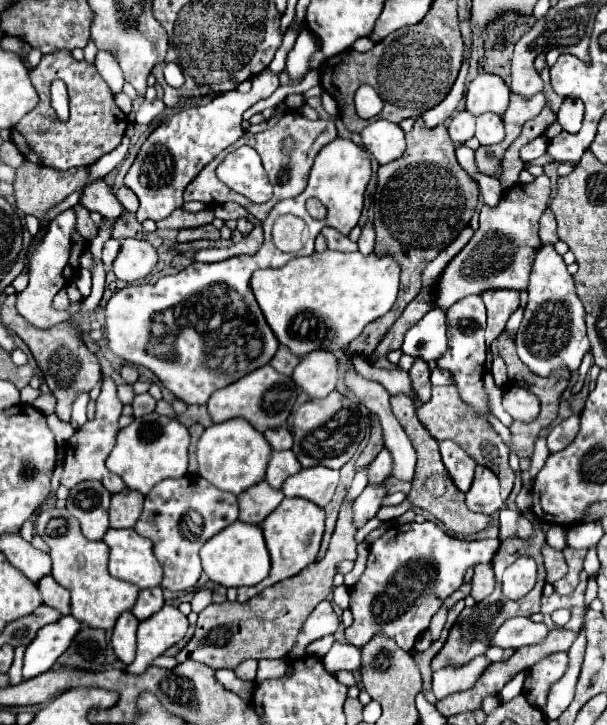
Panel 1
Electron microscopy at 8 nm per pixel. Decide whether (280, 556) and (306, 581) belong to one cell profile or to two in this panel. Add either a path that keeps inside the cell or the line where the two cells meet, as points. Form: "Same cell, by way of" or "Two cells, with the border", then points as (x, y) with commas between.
Two cells, with the border (236, 601), (245, 603), (265, 588), (300, 574), (305, 568), (308, 568), (308, 565), (318, 561)

